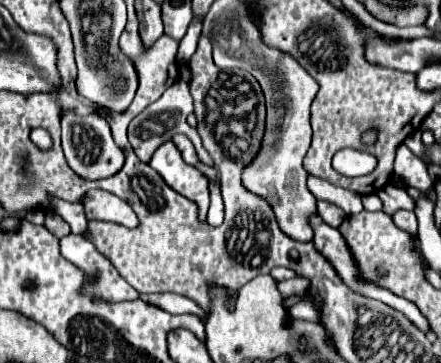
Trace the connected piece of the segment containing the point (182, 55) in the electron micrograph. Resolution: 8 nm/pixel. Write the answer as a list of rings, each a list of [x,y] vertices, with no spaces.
[[[193,17],[191,25],[189,25],[189,29],[187,29],[187,33],[185,33],[185,37],[183,37],[181,43],[179,43],[179,53],[177,53],[177,61],[179,61],[179,63],[187,63],[187,61],[191,59],[191,55],[193,55],[195,49],[197,49],[197,39],[199,39],[199,35],[201,35],[201,19],[199,19],[199,17]]]

